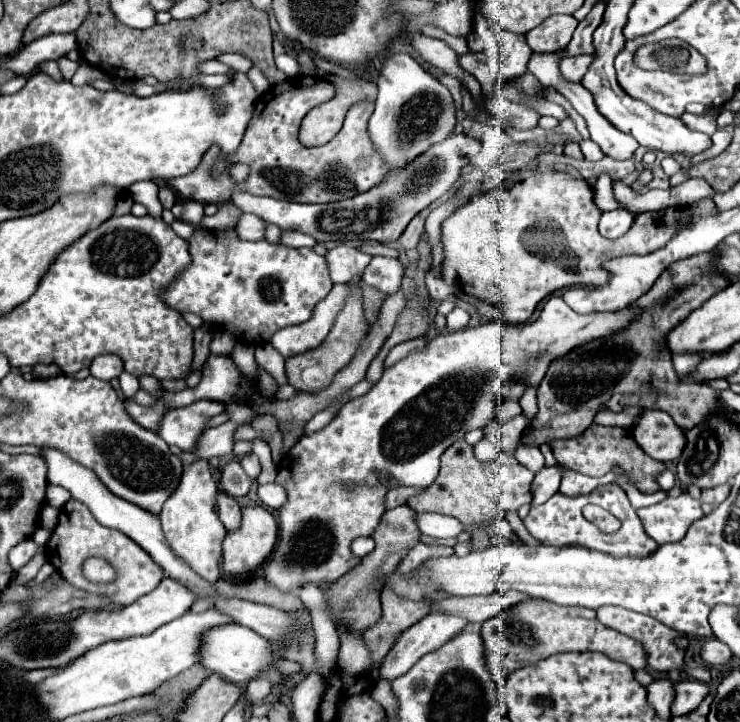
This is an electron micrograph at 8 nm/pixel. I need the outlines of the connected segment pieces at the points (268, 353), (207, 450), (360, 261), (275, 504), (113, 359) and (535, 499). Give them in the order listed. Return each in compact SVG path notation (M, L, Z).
M262 343L256 347L256 361L278 381L278 385L288 383L284 373L284 357L270 343Z
M226 421L218 427L210 427L204 431L204 435L198 441L196 447L196 455L200 459L208 459L208 457L224 457L224 455L232 455L234 449L234 433L240 425L234 421Z
M340 244L326 253L326 265L328 265L330 277L334 283L350 283L354 277L362 275L371 259L372 256L362 253L356 247L348 244Z
M268 483L268 485L260 485L258 487L258 497L260 497L260 501L264 505L268 505L272 509L280 509L284 505L286 491L278 483Z
M114 353L100 355L90 365L90 375L96 379L102 379L102 381L110 381L110 379L118 377L120 373L122 373L122 359Z
M544 467L542 473L538 473L534 477L534 481L532 481L532 489L530 489L532 501L530 501L530 507L546 503L558 491L560 477L562 477L562 467Z

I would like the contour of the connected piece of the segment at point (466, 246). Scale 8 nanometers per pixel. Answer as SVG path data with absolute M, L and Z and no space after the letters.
M562 173L534 175L510 189L492 189L462 205L442 223L442 279L446 281L446 285L452 285L454 289L458 287L466 295L474 295L500 307L506 323L524 325L544 297L570 285L606 285L606 281L610 281L610 273L606 273L602 265L610 261L610 257L652 253L666 245L696 217L718 215L718 207L710 197L706 197L686 207L670 207L670 221L658 219L656 213L640 213L628 233L618 239L606 239L598 233L600 215L602 213L594 203L592 187L584 179L572 179Z

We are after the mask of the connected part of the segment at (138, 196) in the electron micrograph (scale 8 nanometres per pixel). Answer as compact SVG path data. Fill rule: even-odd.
M154 181L134 183L128 189L128 193L136 203L142 203L148 209L148 215L152 215L152 217L160 217L162 215L162 205L158 201L158 185Z

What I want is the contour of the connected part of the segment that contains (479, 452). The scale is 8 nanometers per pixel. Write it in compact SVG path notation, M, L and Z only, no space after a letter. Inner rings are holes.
M484 437L480 443L474 445L474 455L476 455L478 461L482 461L482 463L490 463L490 461L496 461L496 459L498 459L500 449L498 449L498 445L496 445L492 439Z

